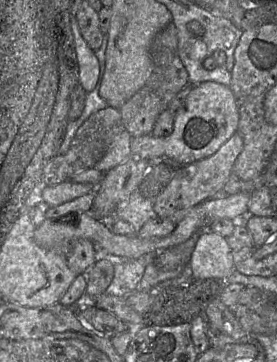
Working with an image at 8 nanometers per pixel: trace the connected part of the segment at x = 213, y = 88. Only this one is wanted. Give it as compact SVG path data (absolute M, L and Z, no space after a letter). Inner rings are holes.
M209 80L198 84L190 93L184 108L177 110L169 138L158 138L152 134L134 137L131 156L147 161L171 159L188 166L211 157L234 135L240 133L240 107L233 89L228 84Z

